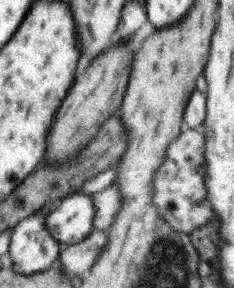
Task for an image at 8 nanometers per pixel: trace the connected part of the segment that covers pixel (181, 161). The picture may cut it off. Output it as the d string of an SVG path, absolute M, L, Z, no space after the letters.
M188 128L182 130L182 134L166 147L163 163L153 178L152 192L155 207L175 231L185 235L214 220L214 210L208 202L208 192L204 186L204 164L206 164L204 136L198 130Z

